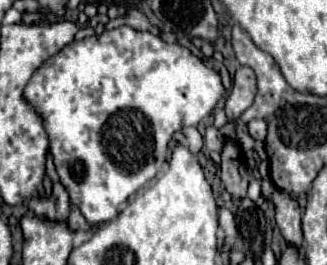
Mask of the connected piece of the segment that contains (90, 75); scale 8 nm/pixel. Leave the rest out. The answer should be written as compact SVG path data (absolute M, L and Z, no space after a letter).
M118 27L100 37L72 41L58 55L50 57L24 89L26 101L42 115L50 139L50 153L66 187L70 201L80 207L92 225L112 221L122 203L142 185L152 181L166 161L166 149L176 131L186 125L198 125L212 113L224 93L220 75L206 67L178 43L166 43L148 31Z

